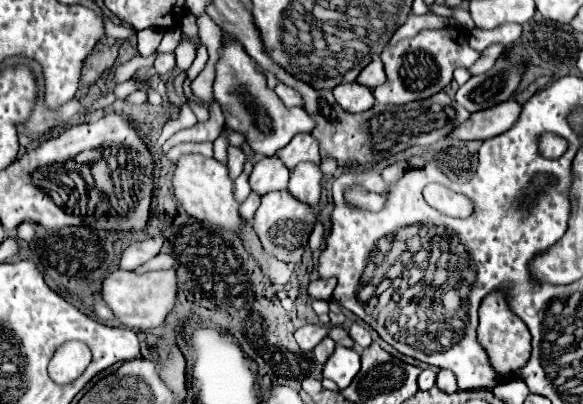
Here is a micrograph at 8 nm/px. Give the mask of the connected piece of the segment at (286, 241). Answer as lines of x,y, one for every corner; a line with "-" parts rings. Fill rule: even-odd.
274,191
264,195
254,215
254,231
260,237
264,251
286,263
298,263
302,259
314,223
316,223
314,209
296,201
288,191

